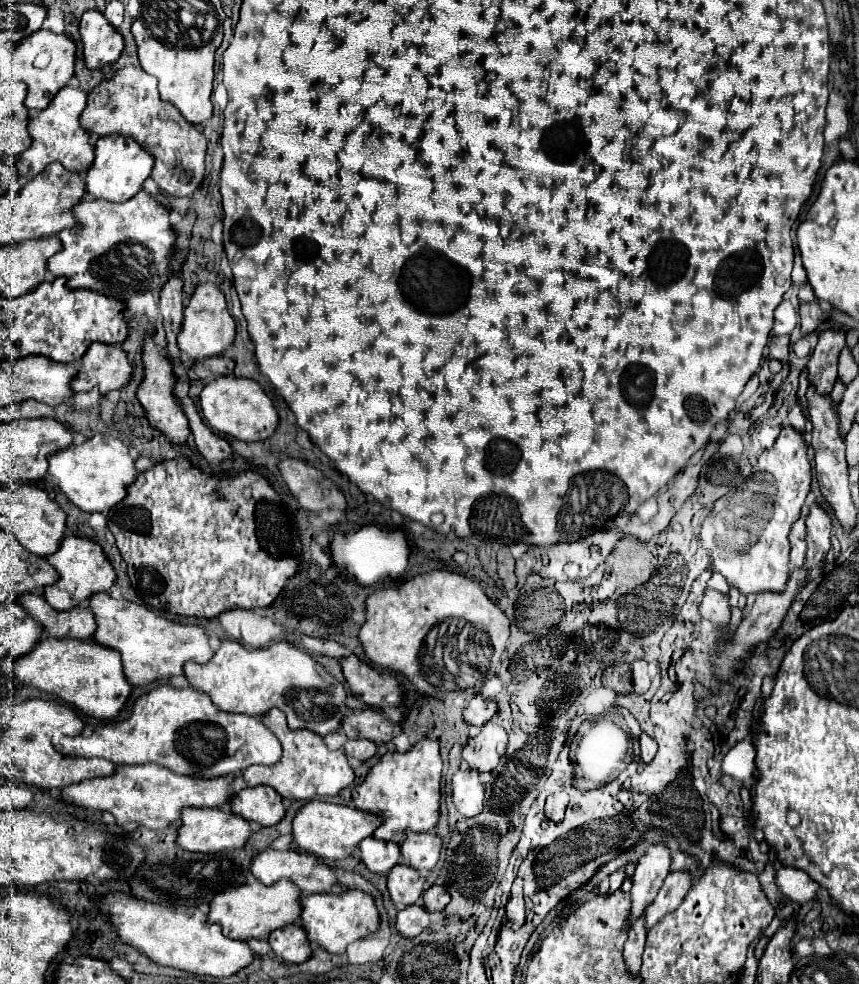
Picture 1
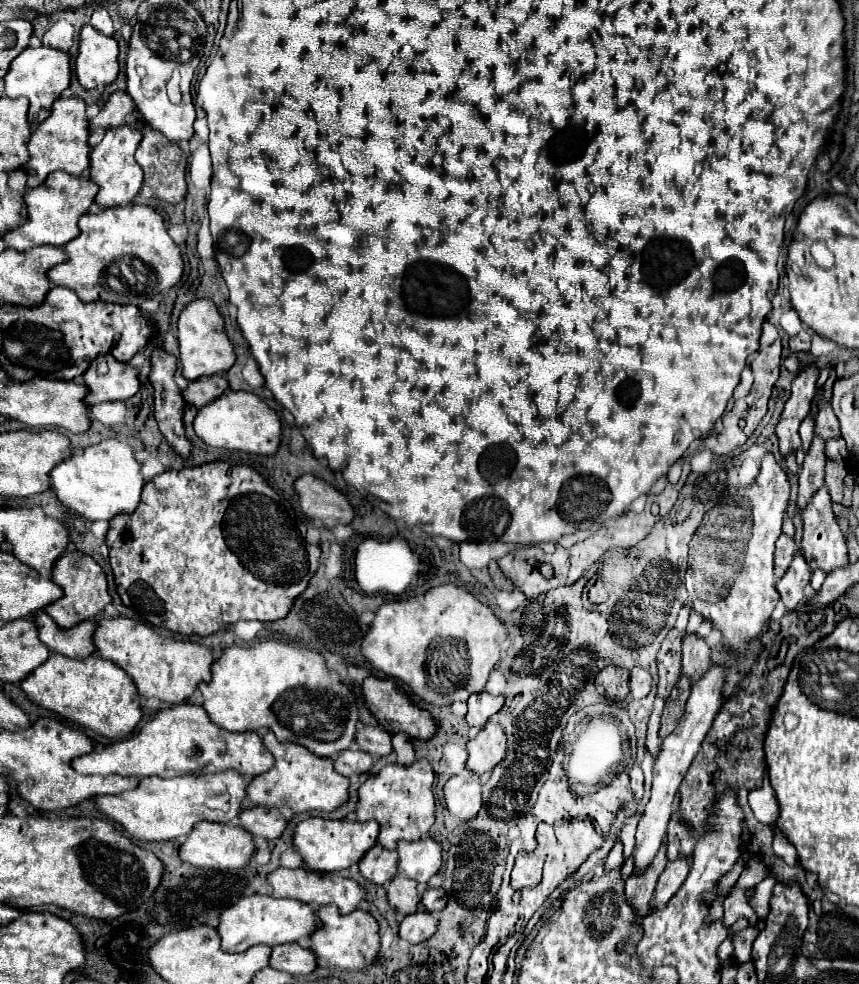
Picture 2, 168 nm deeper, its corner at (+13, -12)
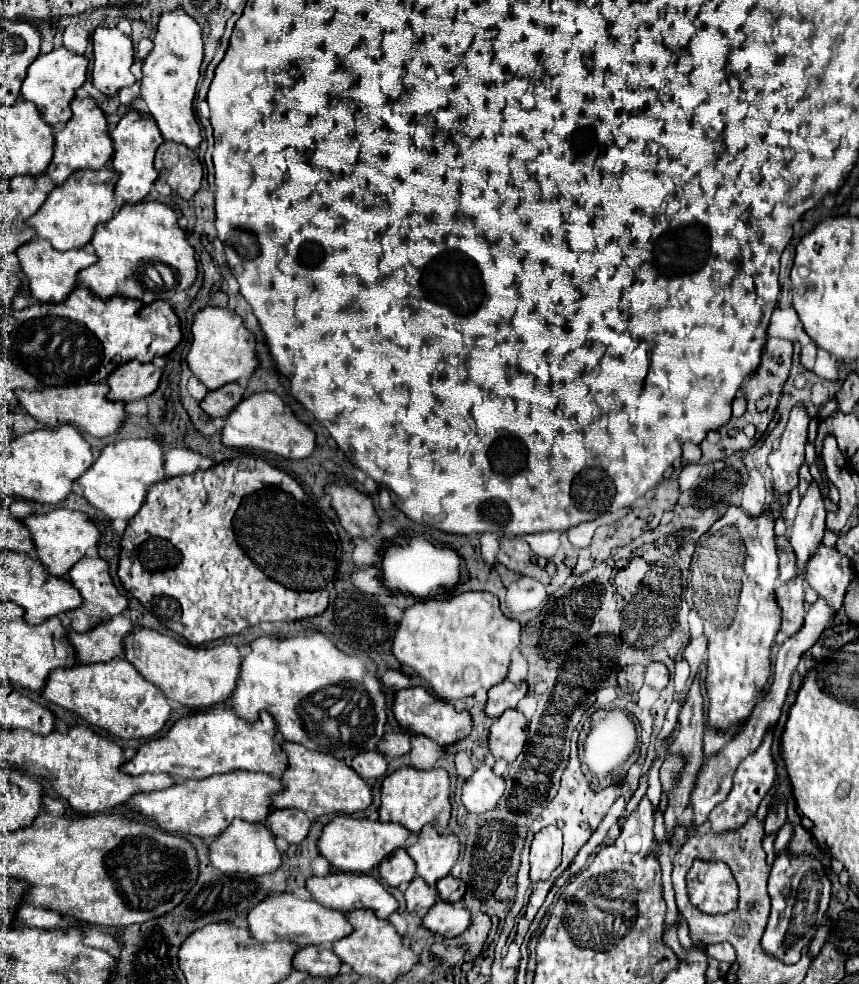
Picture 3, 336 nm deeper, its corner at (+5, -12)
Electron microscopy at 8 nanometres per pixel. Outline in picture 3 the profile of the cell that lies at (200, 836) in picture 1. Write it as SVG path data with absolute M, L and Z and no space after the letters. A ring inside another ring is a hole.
M233 820L231 826L217 836L217 840L209 846L211 864L223 873L237 876L261 876L273 874L281 866L281 852L275 846L275 836L265 826L265 822L245 822Z

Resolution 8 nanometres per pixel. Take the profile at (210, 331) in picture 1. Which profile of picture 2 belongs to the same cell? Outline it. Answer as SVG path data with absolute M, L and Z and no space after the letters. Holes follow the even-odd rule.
M193 300L187 304L177 320L177 338L179 338L179 358L181 358L181 374L187 380L195 380L201 376L213 376L227 372L233 362L235 362L235 352L233 352L233 342L229 340L225 332L225 322L223 316L219 314L217 306L207 300Z

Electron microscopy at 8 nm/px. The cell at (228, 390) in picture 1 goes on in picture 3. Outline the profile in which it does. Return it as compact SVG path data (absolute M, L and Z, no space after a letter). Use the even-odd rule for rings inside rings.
M259 392L243 398L241 404L227 416L221 430L221 440L225 446L257 448L291 460L303 460L311 456L315 448L315 432L303 424L295 412L273 392Z

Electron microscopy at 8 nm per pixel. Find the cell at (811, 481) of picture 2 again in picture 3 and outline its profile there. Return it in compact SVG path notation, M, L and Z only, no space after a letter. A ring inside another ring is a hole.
M813 482L807 494L801 498L799 514L795 518L791 546L797 556L797 572L805 570L805 560L813 556L813 548L821 544L825 532L825 504L819 494L817 484Z

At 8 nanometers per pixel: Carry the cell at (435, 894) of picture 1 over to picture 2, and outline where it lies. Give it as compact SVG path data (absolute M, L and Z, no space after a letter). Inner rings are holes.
M427 888L421 902L423 902L423 906L425 906L427 912L437 912L437 910L445 908L447 896L445 896L443 890L431 890L431 888Z

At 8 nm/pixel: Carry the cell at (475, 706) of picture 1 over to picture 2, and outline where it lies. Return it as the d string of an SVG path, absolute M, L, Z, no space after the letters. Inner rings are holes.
M487 692L473 694L469 698L469 712L465 716L465 722L469 728L481 728L487 724L487 720L497 714L503 706L503 696L491 696Z

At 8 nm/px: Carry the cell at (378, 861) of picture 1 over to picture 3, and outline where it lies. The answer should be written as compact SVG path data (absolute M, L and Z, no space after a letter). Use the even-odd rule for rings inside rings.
M399 848L397 852L393 852L387 860L383 860L379 864L379 876L383 878L385 884L389 886L399 886L399 884L407 884L415 878L415 864L409 858L405 848Z

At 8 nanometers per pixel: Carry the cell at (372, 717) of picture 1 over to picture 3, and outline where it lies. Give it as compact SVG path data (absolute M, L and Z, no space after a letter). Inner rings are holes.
M387 732L383 736L383 740L379 742L377 750L381 754L385 754L387 758L397 758L397 756L409 754L409 750L411 750L411 736L403 734L403 732Z

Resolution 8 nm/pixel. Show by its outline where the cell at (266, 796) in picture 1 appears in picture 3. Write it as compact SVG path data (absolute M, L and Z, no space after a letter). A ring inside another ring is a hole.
M285 808L285 810L273 810L265 824L269 824L269 830L275 836L285 838L289 844L301 844L309 834L311 818L305 812Z

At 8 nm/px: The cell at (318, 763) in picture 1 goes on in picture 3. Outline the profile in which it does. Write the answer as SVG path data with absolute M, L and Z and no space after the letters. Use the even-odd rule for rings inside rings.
M283 742L283 750L289 758L289 768L283 774L285 790L273 796L275 808L297 808L313 816L323 816L361 812L373 802L369 784L343 760L323 752L309 752L305 746L293 742Z

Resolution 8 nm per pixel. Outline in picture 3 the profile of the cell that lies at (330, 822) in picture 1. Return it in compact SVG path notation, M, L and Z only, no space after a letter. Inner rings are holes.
M337 816L323 828L319 838L319 852L325 856L337 872L355 872L365 874L373 870L385 856L395 852L397 848L405 848L411 832L393 822L371 822L371 820L357 820L351 816Z

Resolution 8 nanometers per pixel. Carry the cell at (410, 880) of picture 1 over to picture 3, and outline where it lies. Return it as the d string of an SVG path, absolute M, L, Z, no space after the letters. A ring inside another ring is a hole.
M419 876L409 884L407 892L405 892L405 900L407 900L407 910L419 916L425 916L425 912L437 902L437 890L429 888L429 884L425 884L425 880L421 880Z

